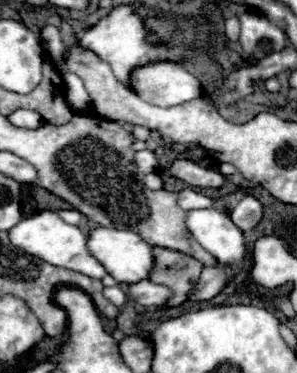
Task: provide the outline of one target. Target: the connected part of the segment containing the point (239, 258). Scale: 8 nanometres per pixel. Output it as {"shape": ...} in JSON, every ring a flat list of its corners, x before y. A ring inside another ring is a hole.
{"shape":[[196,209,188,211,186,223,194,239,212,253,218,263,240,273,246,259,246,241,242,231,230,221,228,213,218,209]]}

